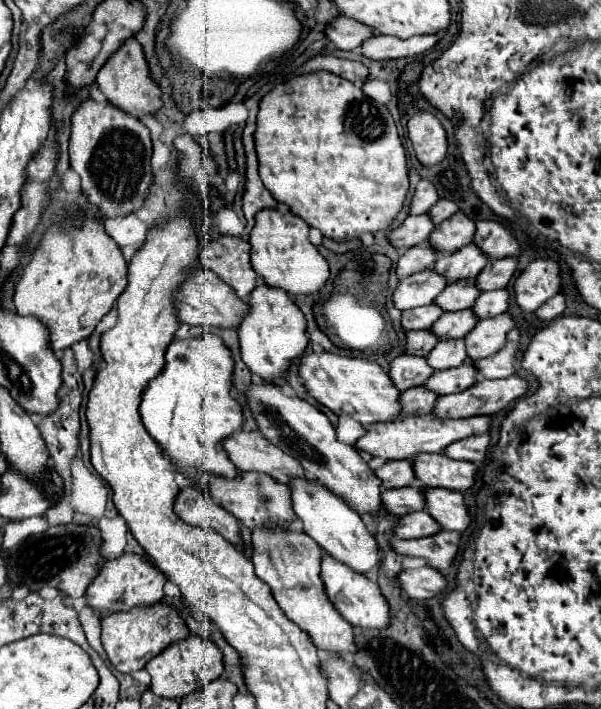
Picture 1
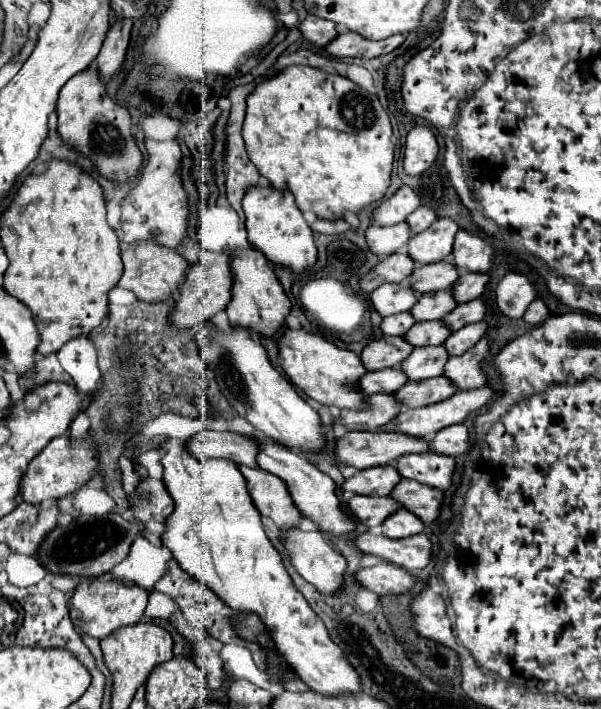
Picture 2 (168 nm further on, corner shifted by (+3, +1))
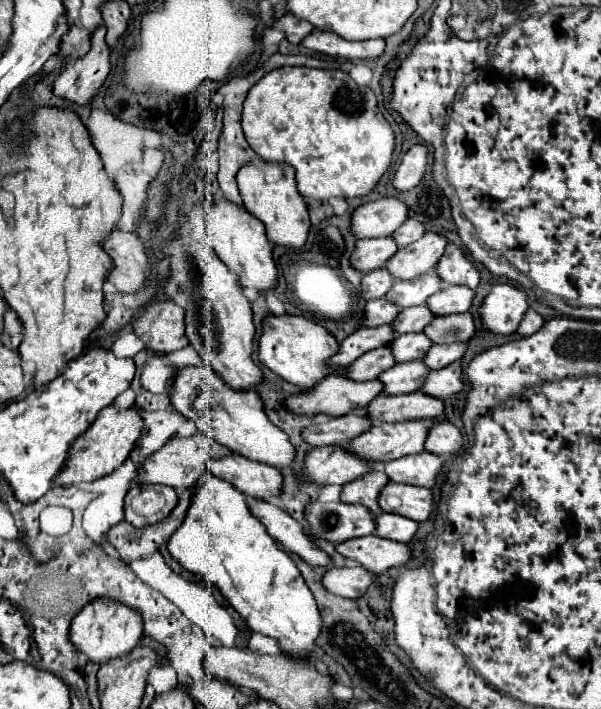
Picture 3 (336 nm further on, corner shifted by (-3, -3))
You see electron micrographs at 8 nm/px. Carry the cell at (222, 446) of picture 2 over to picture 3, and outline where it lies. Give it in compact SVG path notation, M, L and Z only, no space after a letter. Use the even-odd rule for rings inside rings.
M193 434L189 438L173 438L169 440L159 452L149 456L141 466L139 466L139 476L137 482L151 482L151 484L167 484L171 488L191 488L199 484L201 476L207 472L207 462L213 458L223 458L223 456L233 456L235 452L227 450L219 442L203 436L203 434Z

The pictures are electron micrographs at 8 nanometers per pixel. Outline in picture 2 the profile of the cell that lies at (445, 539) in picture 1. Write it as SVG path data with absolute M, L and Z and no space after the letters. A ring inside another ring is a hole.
M363 532L353 542L363 554L379 556L399 568L409 570L409 572L425 568L431 560L431 542L425 534L415 534L409 538L401 538L401 540L391 540L383 534Z

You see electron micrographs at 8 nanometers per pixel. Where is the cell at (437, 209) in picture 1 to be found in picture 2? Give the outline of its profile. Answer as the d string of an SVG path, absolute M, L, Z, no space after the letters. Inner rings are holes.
M421 206L421 208L417 208L413 214L409 214L405 222L407 222L407 226L409 226L411 234L415 236L415 234L419 234L419 232L427 230L427 228L433 224L433 220L435 220L435 218L437 218L437 214L435 214L431 208Z

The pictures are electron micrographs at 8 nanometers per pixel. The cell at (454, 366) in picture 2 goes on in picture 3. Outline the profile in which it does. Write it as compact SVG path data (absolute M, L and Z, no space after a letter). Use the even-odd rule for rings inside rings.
M453 362L447 368L433 370L427 376L427 382L423 384L423 392L431 394L435 398L449 398L451 394L457 394L465 388L463 382L463 362Z

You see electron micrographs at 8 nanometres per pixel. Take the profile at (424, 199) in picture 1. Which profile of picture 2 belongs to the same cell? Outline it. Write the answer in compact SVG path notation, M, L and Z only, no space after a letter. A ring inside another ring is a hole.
M401 186L391 198L383 200L373 212L371 212L371 224L373 226L391 226L405 222L405 218L421 204L419 196L409 188Z

